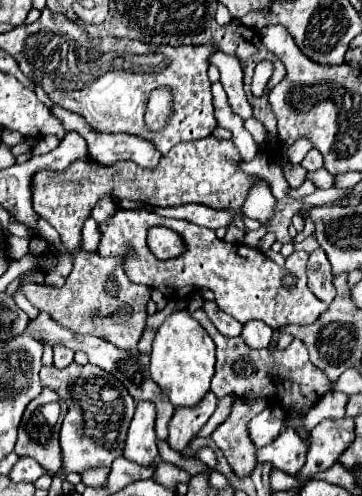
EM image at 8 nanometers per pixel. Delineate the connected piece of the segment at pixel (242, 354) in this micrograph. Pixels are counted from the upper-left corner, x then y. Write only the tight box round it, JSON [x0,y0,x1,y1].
[193,308,329,412]

